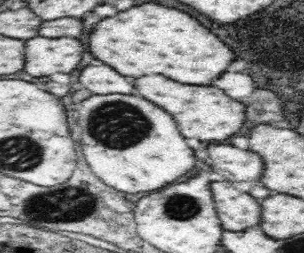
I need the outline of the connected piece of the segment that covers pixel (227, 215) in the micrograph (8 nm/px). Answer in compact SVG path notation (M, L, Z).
M213 182L211 192L223 232L243 232L259 226L263 212L259 200L235 190L231 182Z

